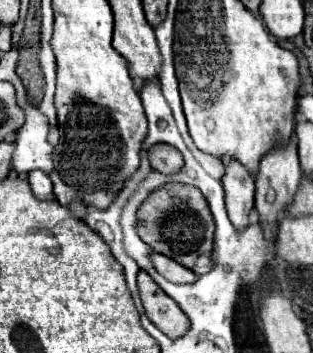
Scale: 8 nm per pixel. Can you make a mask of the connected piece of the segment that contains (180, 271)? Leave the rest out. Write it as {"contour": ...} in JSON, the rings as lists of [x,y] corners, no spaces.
{"contour":[[[178,183],[164,185],[154,191],[154,195],[150,195],[150,199],[138,211],[138,235],[156,251],[152,253],[152,263],[156,271],[168,281],[194,283],[198,279],[196,275],[204,275],[214,267],[214,217],[210,213],[208,201],[196,187]]]}

